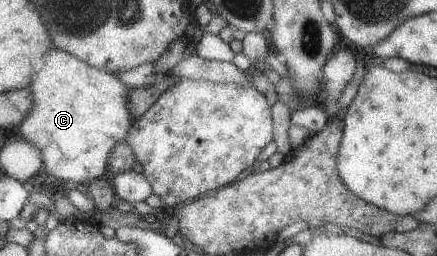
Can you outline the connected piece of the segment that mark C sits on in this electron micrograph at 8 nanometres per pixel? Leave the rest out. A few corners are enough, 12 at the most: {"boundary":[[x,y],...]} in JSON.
{"boundary":[[52,47],[19,138],[81,188],[125,141],[129,89]]}

